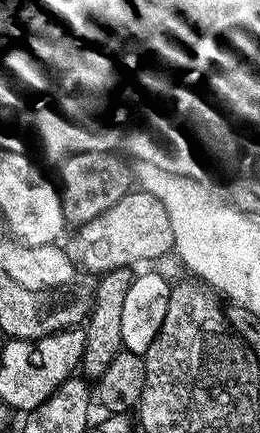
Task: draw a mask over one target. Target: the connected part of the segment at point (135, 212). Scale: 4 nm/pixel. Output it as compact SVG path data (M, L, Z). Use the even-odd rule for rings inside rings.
M135 188L131 193L121 196L113 208L101 212L93 220L78 227L71 238L69 253L76 267L84 266L92 270L95 276L102 276L108 270L121 270L134 267L134 262L151 262L162 254L171 254L173 240L173 224L169 224L169 212L157 196Z

